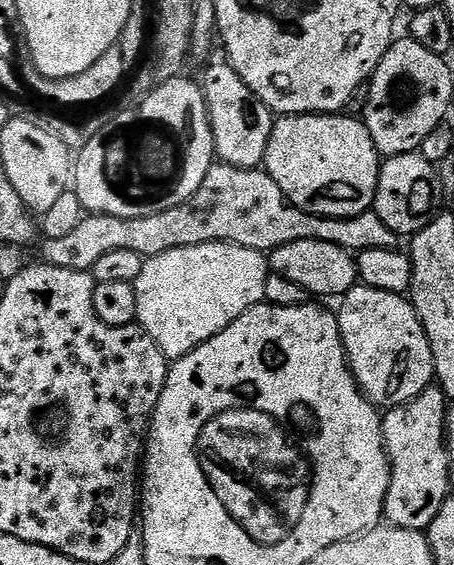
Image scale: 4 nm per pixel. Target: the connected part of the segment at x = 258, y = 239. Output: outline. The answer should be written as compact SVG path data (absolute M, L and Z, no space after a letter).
M222 162L211 165L209 174L205 174L205 182L191 196L187 203L173 206L161 214L153 214L149 218L117 218L116 216L84 215L81 226L77 226L62 238L44 239L42 259L53 266L61 266L65 270L74 272L90 272L91 268L101 258L101 254L109 254L109 250L133 250L145 258L165 254L165 250L173 250L181 246L194 244L236 244L252 248L264 254L270 254L274 248L285 246L289 242L302 240L320 240L333 242L337 246L347 249L352 254L365 250L381 250L382 248L398 249L400 237L396 236L381 218L377 218L374 210L363 212L360 216L350 216L344 220L332 220L330 216L314 216L303 212L297 206L290 204L277 182L267 171L259 168L238 168Z

